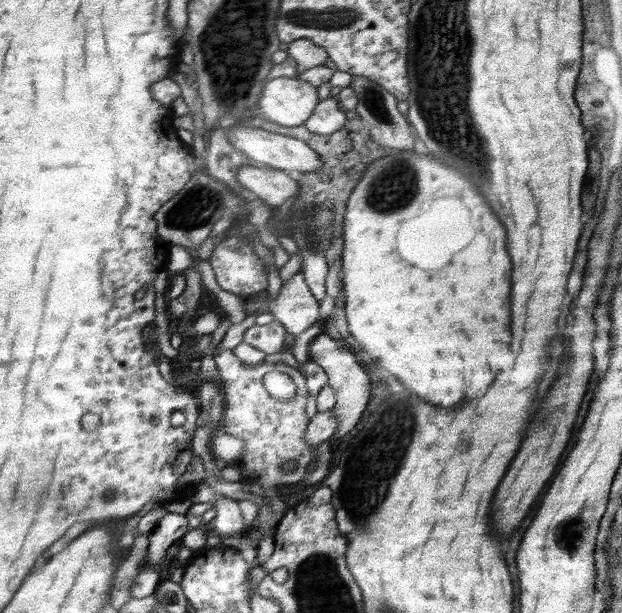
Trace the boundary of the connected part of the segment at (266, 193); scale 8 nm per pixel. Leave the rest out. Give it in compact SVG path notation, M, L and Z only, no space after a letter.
M264 165L260 170L256 166L238 167L236 180L246 189L256 192L261 203L268 206L280 206L290 197L294 202L300 194L300 184L295 176Z

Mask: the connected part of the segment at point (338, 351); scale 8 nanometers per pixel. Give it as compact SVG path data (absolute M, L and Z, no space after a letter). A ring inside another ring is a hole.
M322 333L310 343L308 348L309 359L316 362L318 366L324 369L327 377L327 383L336 392L336 403L332 409L338 428L336 428L333 438L340 438L348 434L362 417L368 400L370 398L370 378L365 372L364 367L359 364L359 357L343 348L334 338Z

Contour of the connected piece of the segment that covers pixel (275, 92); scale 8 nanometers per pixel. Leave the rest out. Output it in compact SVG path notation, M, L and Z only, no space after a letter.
M282 76L264 83L255 111L268 122L295 127L310 118L319 101L318 90L312 84Z

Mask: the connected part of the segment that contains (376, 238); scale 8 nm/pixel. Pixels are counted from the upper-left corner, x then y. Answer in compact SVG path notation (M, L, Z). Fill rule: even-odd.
M422 148L420 151L388 150L386 156L374 159L366 167L364 175L354 186L348 198L344 215L344 244L340 274L343 282L342 294L345 296L345 317L350 334L358 341L364 352L368 351L372 357L378 358L380 364L390 374L394 374L398 380L402 380L414 394L418 394L420 398L424 398L430 404L446 404L446 408L454 408L454 404L468 402L470 396L486 394L486 388L490 388L490 384L496 377L502 376L502 368L508 368L508 364L512 364L512 360L510 362L506 360L510 356L508 354L510 345L510 300L508 300L510 298L510 272L512 272L512 262L510 262L510 256L506 254L506 228L494 218L486 200L472 190L468 178L464 178L456 168L442 164L440 160L436 160L436 157L432 156L432 153L428 153ZM470 282L476 284L476 298L472 296L474 286ZM491 353L494 353L494 357L496 357L495 365L489 364Z

